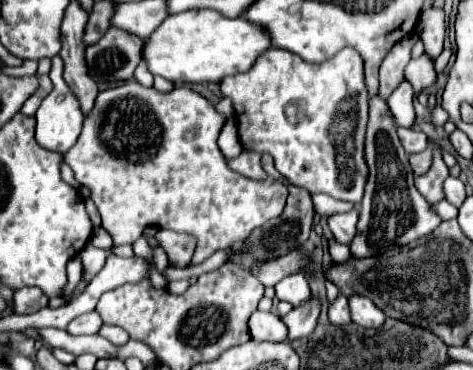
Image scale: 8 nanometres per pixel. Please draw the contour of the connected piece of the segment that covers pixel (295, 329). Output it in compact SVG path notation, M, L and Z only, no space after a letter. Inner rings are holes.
M312 298L310 302L292 308L292 312L288 312L282 320L288 328L288 340L298 340L298 338L306 338L314 332L316 328L316 320L320 314L320 306L318 300Z

